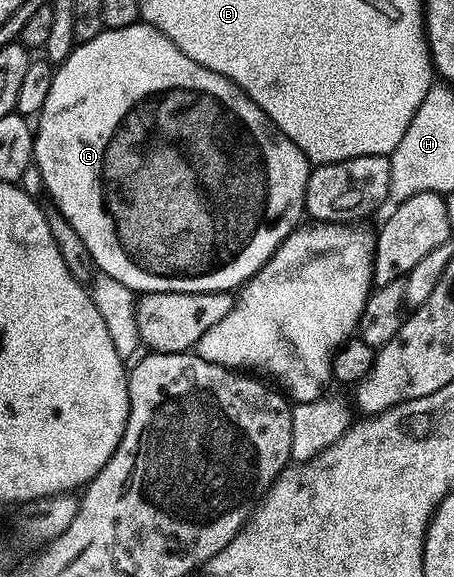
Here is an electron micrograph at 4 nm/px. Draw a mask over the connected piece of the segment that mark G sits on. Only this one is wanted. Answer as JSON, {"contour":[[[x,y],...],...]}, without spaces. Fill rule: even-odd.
{"contour":[[[142,22],[124,28],[108,28],[97,38],[76,43],[69,58],[54,69],[53,86],[45,97],[45,106],[34,125],[35,159],[34,167],[39,168],[43,188],[55,203],[54,211],[77,230],[81,242],[91,255],[92,265],[102,275],[117,278],[136,294],[144,292],[231,292],[247,283],[265,262],[281,246],[283,239],[295,231],[304,219],[303,199],[307,189],[307,179],[311,177],[312,163],[307,155],[270,118],[241,91],[235,83],[181,54],[161,30]]]}

